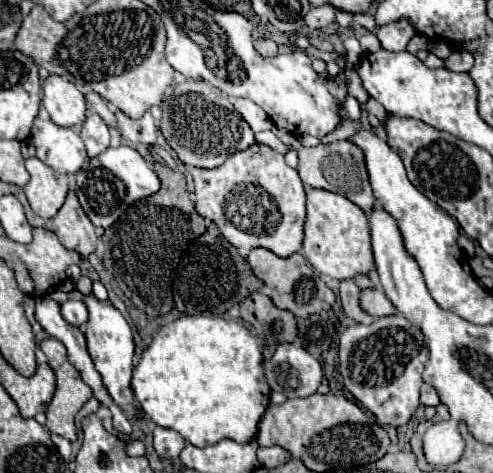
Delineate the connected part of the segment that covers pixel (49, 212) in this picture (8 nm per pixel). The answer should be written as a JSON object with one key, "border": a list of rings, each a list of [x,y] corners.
{"border":[[[37,157],[27,159],[25,167],[31,175],[31,181],[23,187],[23,191],[33,213],[37,213],[39,217],[53,217],[67,197],[67,177],[45,165]]]}

